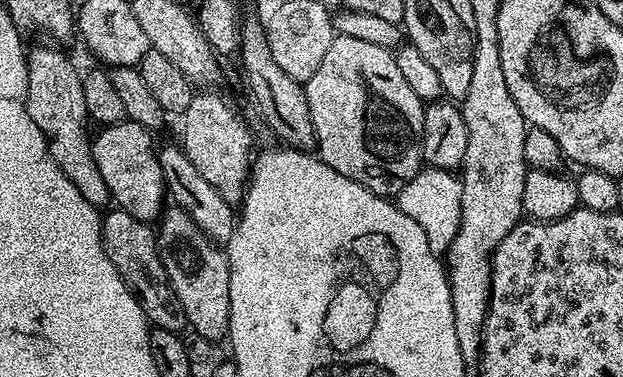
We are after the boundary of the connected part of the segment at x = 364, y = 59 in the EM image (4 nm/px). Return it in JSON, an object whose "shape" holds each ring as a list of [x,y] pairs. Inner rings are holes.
{"shape":[[[339,34],[317,72],[305,83],[318,157],[375,194],[397,196],[417,176],[423,161],[425,103],[409,88],[388,47]]]}

